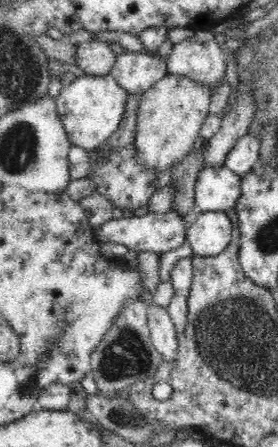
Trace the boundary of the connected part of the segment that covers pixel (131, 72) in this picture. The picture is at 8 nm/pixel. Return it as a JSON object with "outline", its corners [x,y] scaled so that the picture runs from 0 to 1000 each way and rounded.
{"outline":[[[446,116],[421,125],[399,170],[460,213],[529,206],[561,183],[604,168],[590,132],[547,121]]]}

